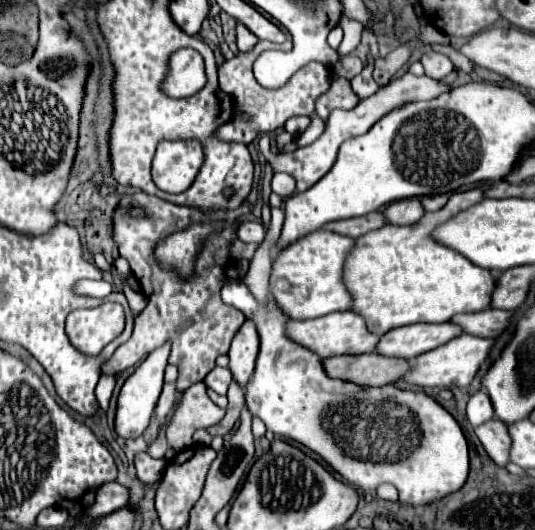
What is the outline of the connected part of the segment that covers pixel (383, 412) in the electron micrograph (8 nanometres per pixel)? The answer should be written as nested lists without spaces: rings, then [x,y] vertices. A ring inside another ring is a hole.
[[[230,281],[222,289],[222,303],[240,309],[246,319],[256,323],[260,335],[260,359],[256,361],[256,371],[246,385],[246,407],[252,417],[258,417],[268,431],[288,441],[296,441],[320,459],[324,459],[340,477],[362,491],[376,493],[384,483],[390,483],[400,493],[400,503],[410,507],[432,505],[456,491],[468,481],[470,457],[466,437],[456,423],[456,419],[438,405],[432,397],[422,391],[400,389],[396,385],[384,387],[362,387],[352,381],[332,379],[314,351],[296,343],[286,335],[286,323],[290,321],[286,313],[278,307],[276,299],[270,295],[268,301],[258,301],[244,281]]]

